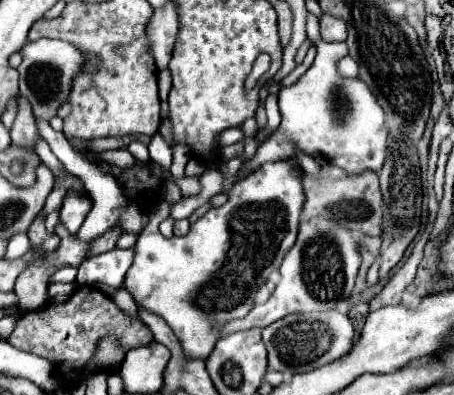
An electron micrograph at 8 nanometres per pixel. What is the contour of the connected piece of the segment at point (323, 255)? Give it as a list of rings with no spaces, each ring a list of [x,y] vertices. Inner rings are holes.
[[[312,218],[312,222],[300,222],[298,240],[292,250],[286,254],[280,268],[280,282],[268,302],[254,306],[248,316],[228,322],[222,334],[230,334],[236,330],[248,328],[266,328],[272,322],[298,312],[326,312],[336,306],[336,302],[350,298],[354,280],[360,268],[360,254],[356,254],[356,238],[350,230],[342,230],[342,226],[334,224],[326,218]]]

